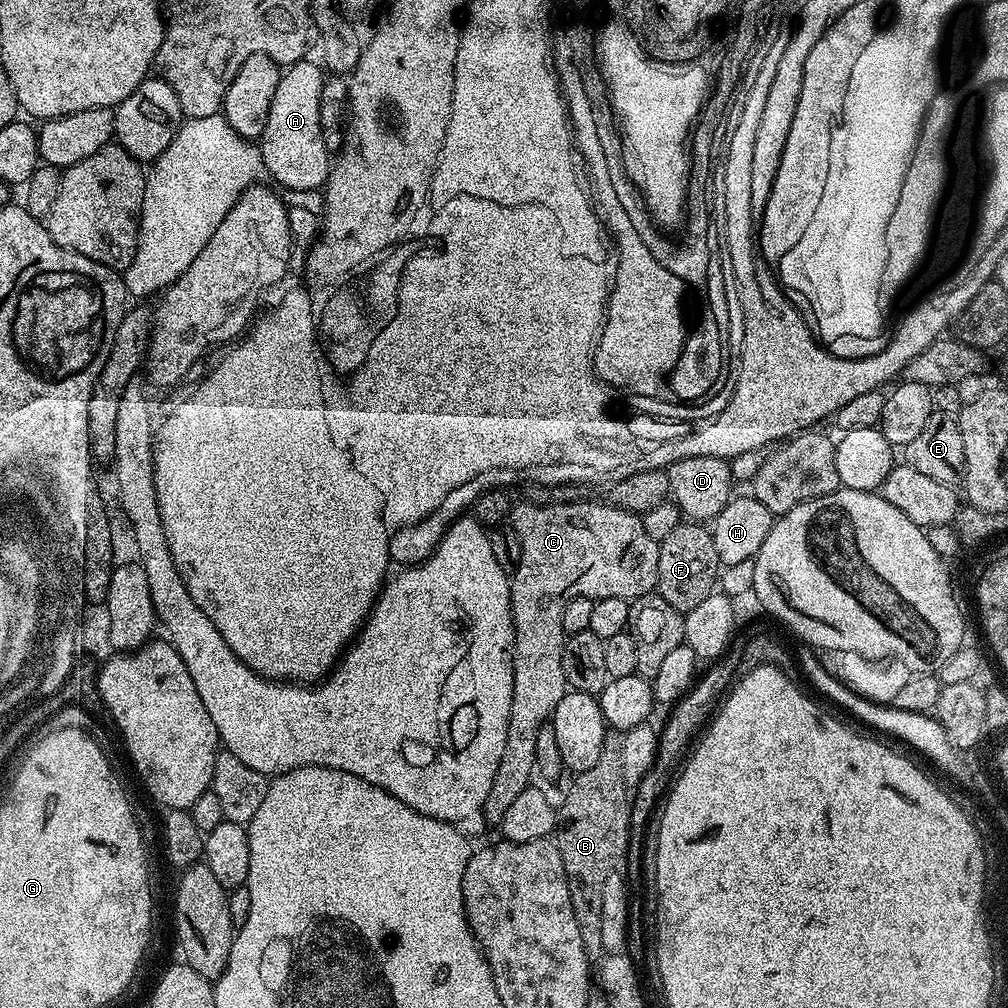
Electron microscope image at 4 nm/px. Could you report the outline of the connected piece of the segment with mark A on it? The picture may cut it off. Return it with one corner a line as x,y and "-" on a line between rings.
305,58
296,64
287,65
280,73
278,90
274,90
274,102
270,102
270,114
266,114
266,126
262,130
258,147
264,171
273,176
284,190
320,190
328,183
330,153
323,141
323,128
320,125
320,99
326,79
326,72
312,58

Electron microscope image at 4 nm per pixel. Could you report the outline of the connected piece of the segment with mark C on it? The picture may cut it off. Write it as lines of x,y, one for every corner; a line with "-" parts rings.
575,498
571,508
520,508
510,522
522,546
520,565
510,576
512,625
516,631
512,647
514,694
502,762
498,762
494,786
490,786
482,809
482,816
492,826
499,825
506,806
533,783
538,732
551,721
558,702
569,691
562,670
560,609
574,598
622,598
631,602
656,587
660,541
646,534
637,513
596,500

